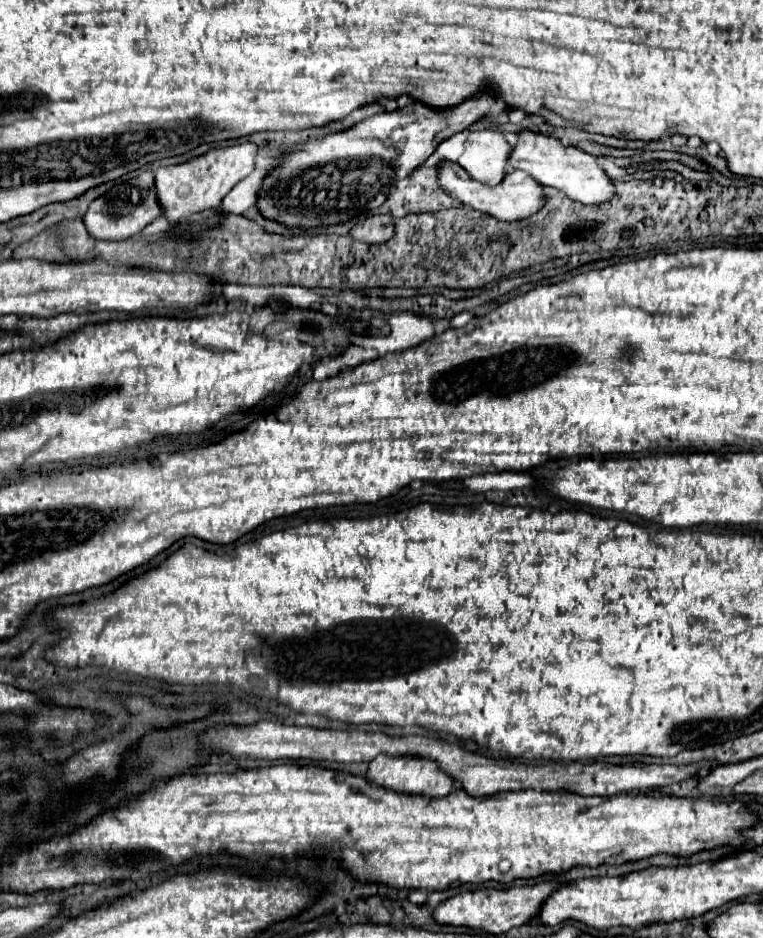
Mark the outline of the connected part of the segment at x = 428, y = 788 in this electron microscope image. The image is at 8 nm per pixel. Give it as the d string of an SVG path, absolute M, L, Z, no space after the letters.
M375 757L375 761L369 763L367 777L371 783L395 789L399 793L421 793L429 797L443 797L451 793L453 789L453 779L449 773L445 773L435 761L427 757Z

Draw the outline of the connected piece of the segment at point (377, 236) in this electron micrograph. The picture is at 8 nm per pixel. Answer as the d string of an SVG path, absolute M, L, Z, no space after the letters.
M391 215L367 217L363 223L357 223L351 229L353 239L359 239L361 243L369 243L369 245L389 241L393 235L395 235L395 219Z

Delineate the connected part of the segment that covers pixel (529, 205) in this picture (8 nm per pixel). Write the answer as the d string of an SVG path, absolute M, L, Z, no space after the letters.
M441 163L439 165L439 185L455 199L459 199L463 205L469 205L477 211L483 211L499 221L517 221L517 219L527 219L533 213L537 213L545 205L545 193L539 181L531 179L525 171L511 171L499 185L487 187L479 181L475 181L467 171L463 171L455 163Z

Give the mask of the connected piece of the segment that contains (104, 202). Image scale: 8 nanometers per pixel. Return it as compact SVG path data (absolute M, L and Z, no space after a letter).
M145 171L135 179L123 181L115 187L111 187L103 197L95 199L85 217L83 223L87 227L87 233L95 239L109 239L109 241L123 241L133 235L139 235L153 219L161 215L161 205L157 203L157 193L155 193L155 183L153 183L153 173Z

